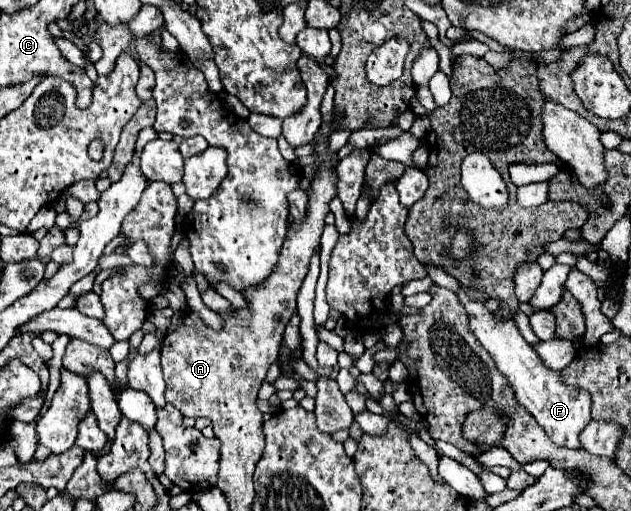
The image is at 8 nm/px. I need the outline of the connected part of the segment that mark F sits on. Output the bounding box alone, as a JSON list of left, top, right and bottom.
[459,289,591,449]

